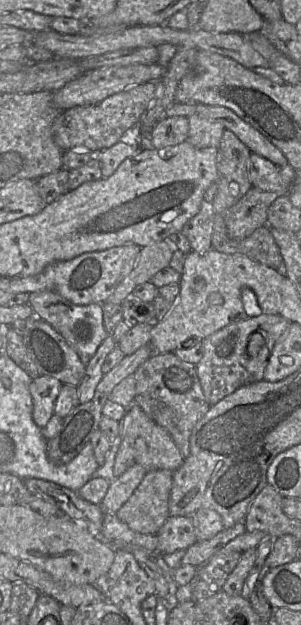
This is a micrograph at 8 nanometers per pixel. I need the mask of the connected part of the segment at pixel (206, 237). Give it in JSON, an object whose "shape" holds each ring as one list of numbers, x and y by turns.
{"shape":[[203,199,198,213,190,218,181,230,181,233,189,240,191,252,203,254,212,248,213,228,213,205]]}

